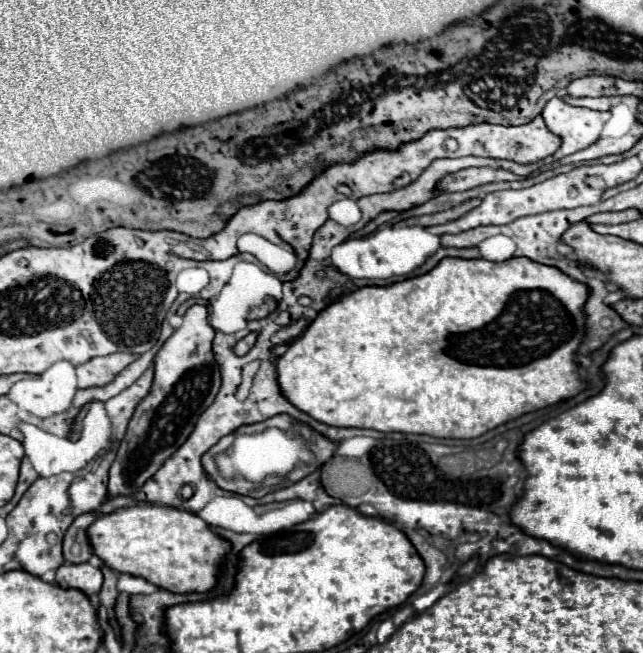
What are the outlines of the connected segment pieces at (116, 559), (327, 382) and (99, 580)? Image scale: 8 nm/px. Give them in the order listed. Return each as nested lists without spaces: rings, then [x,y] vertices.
[[[159,504],[103,514],[87,532],[93,552],[107,566],[179,594],[211,592],[219,582],[219,568],[225,566],[225,558],[231,552],[231,542],[215,534],[197,514]]]
[[[447,256],[427,274],[407,278],[403,282],[393,282],[389,286],[365,286],[329,304],[307,326],[307,330],[291,342],[289,350],[277,360],[279,386],[293,406],[297,406],[299,410],[307,412],[311,418],[325,422],[329,426],[353,426],[353,428],[373,428],[379,432],[427,434],[435,438],[477,438],[527,412],[553,406],[585,390],[585,380],[579,374],[579,364],[575,356],[579,346],[583,344],[583,334],[587,328],[585,324],[587,314],[583,314],[583,306],[589,294],[591,294],[591,288],[587,284],[563,274],[557,266],[539,264],[525,256],[513,256],[503,262],[491,262],[485,258],[465,260],[465,258]]]
[[[63,562],[55,572],[55,580],[63,588],[77,588],[87,596],[93,596],[103,584],[103,574],[99,568],[93,568],[87,562],[75,566],[71,566],[71,562]]]

